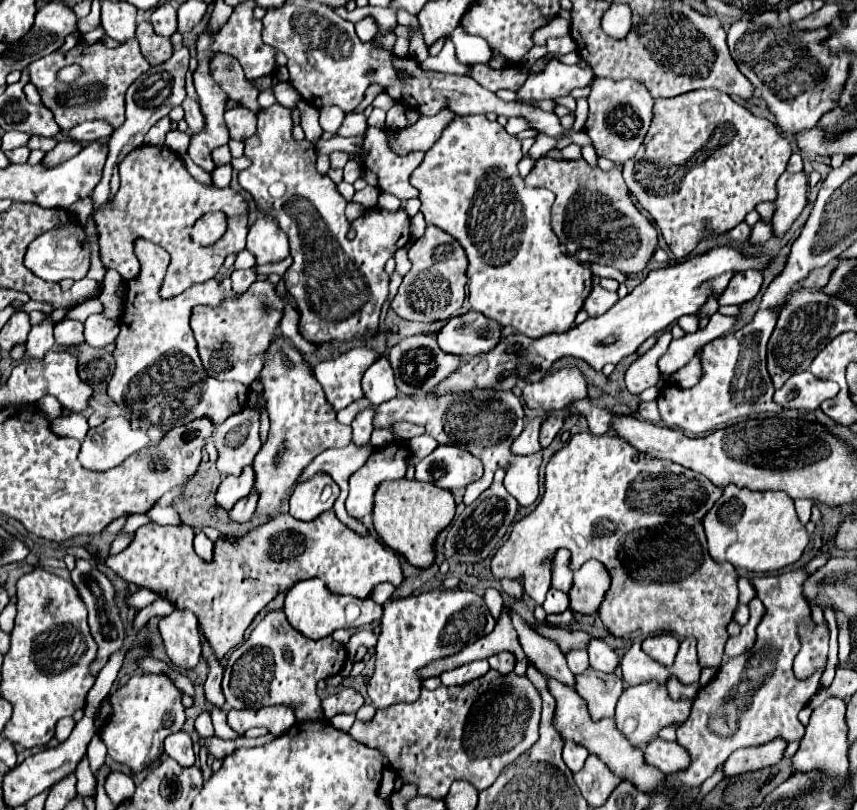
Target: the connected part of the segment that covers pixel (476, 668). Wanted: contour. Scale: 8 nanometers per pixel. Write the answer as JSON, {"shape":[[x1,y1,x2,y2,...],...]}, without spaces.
{"shape":[[476,660,476,662,470,662,466,666,462,666,462,668,442,672,440,680,442,680,444,686,460,686,460,684,466,684,466,682,470,682,474,678,484,676,488,670,490,670,488,660]]}

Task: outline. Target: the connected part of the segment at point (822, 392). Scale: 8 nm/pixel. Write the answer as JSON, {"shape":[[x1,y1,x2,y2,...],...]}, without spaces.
{"shape":[[800,372,786,380,786,384,774,392,774,402,792,410,818,410,820,404,838,392,838,384,820,380,812,372]]}

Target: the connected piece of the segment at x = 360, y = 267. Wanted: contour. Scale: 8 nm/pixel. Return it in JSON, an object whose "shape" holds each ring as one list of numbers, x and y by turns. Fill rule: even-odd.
{"shape":[[272,104,268,110,260,110,258,132,244,142,244,156,252,160,252,166,242,170,238,180,252,194,258,210,276,216,290,238,294,262,284,274,284,284,300,308,300,334,308,342,360,342,380,326,380,312,388,298,384,264,410,240,410,216,402,208,388,212,376,206,366,210,364,218,350,222,344,214,348,202,338,194,336,184,316,170,314,144,294,140,292,128,288,108],[350,228,356,230,354,240,346,238]]}

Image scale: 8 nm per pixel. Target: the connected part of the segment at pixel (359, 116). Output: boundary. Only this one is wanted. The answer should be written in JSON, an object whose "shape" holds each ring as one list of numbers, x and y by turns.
{"shape":[[346,112,338,134,343,137,357,136,364,133,366,128,367,120,362,112]]}

